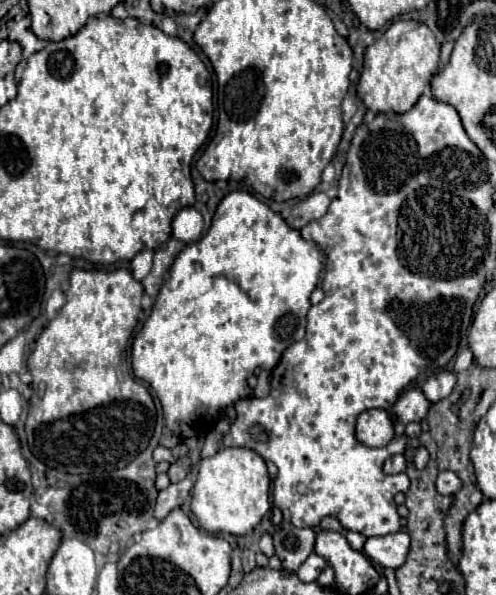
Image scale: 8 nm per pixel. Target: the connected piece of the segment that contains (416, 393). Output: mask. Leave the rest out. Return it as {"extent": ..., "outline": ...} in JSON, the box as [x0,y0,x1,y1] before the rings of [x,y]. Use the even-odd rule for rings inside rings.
{"extent":[393,388,431,434],"outline":[[[419,388],[405,390],[393,408],[395,432],[401,434],[409,422],[421,422],[427,416],[429,408],[431,408],[431,402],[425,398],[423,390],[419,390]]]}

